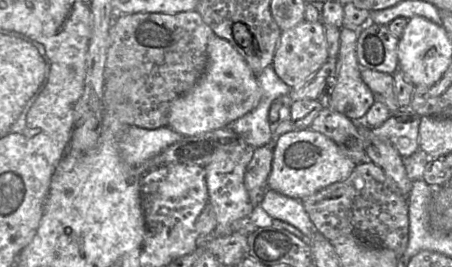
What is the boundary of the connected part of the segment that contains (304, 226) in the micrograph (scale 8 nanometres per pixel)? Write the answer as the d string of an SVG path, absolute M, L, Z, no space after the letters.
M268 189L260 207L270 218L284 221L299 229L311 246L311 239L317 230L306 213L302 201Z

